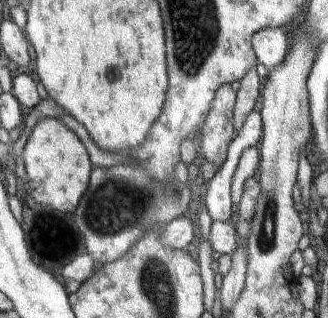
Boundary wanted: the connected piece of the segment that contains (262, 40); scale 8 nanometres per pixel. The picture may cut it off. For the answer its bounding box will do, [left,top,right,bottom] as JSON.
[251,28,288,71]

